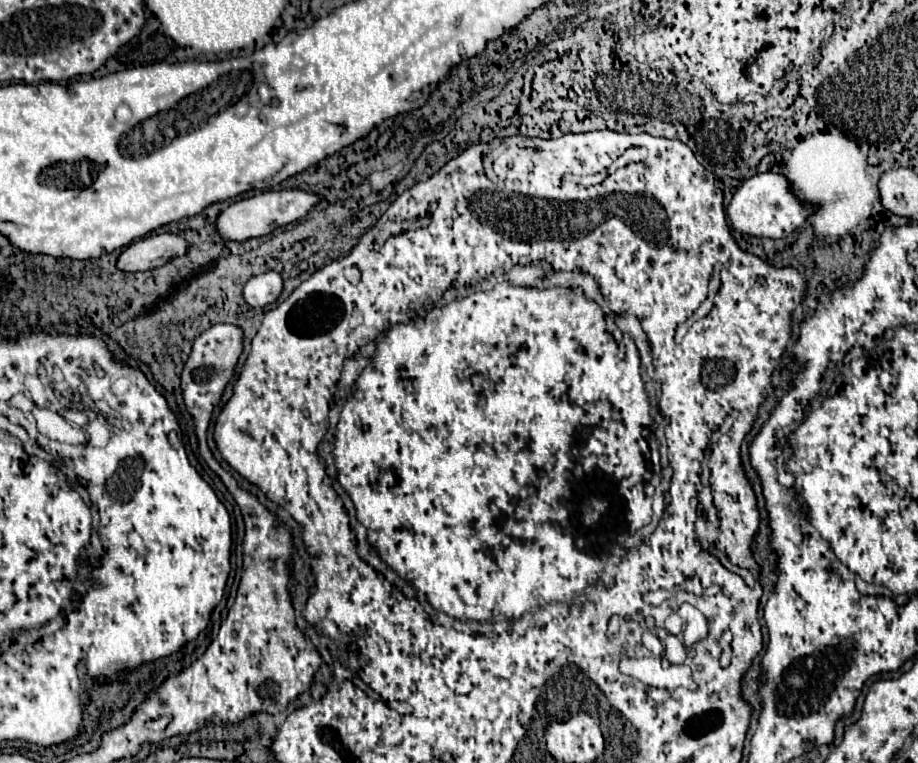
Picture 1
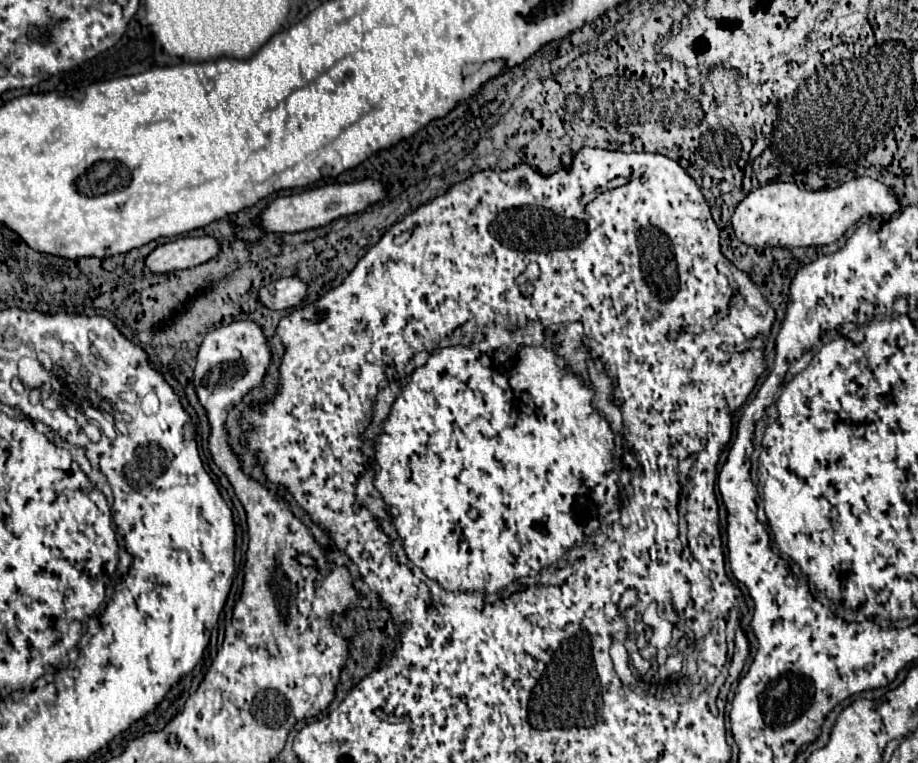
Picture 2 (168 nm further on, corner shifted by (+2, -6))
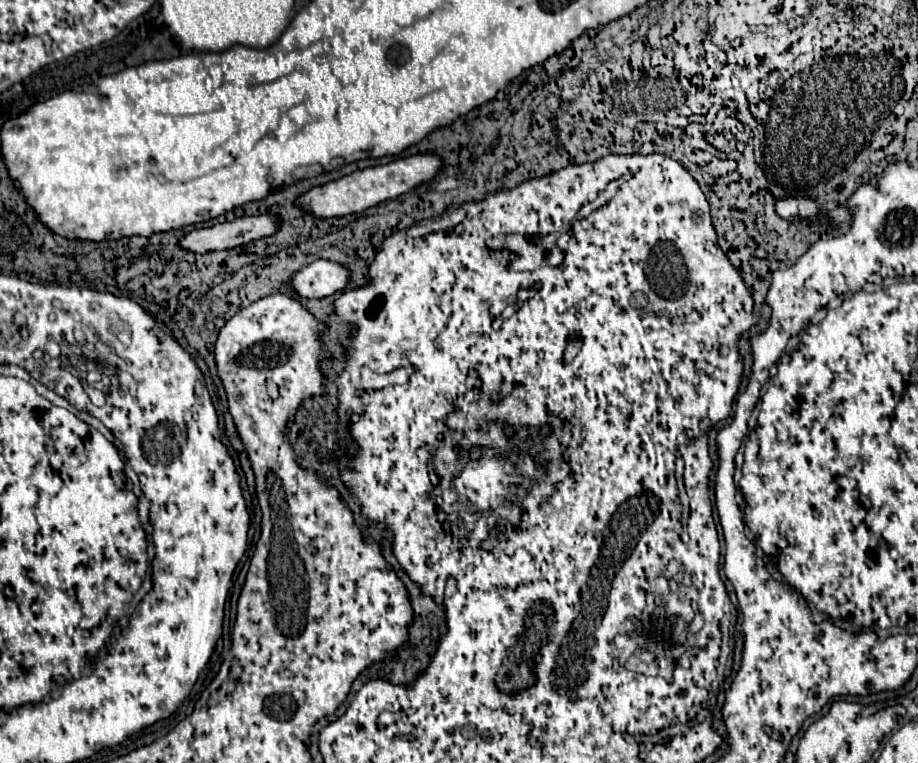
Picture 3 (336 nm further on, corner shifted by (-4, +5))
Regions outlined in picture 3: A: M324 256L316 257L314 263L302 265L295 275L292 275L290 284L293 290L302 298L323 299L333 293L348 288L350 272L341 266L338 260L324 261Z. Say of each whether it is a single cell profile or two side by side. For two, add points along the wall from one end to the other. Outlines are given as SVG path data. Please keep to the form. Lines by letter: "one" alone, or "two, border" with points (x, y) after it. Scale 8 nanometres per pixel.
A: one

